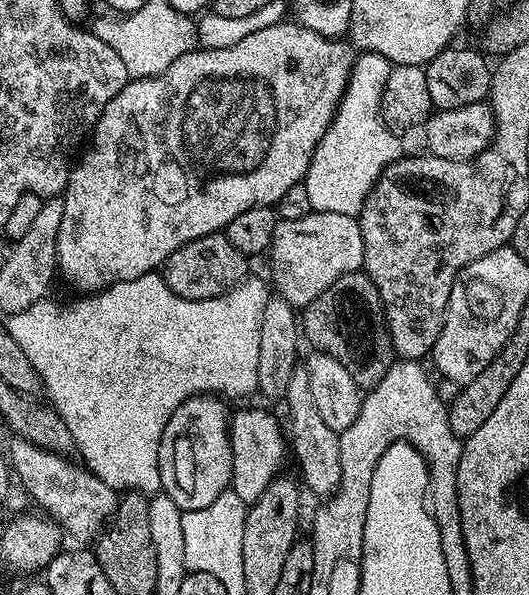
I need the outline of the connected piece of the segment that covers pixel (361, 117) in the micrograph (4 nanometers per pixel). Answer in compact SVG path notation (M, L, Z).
M363 51L358 56L354 58L351 66L351 76L347 79L347 86L343 88L343 97L335 108L335 118L332 119L321 141L317 143L307 167L307 176L302 180L306 194L309 195L311 208L316 213L336 213L358 218L365 199L371 193L376 179L383 173L383 168L398 161L405 153L402 143L399 142L400 134L387 129L379 117L382 89L389 79L392 62L386 61L380 53Z

